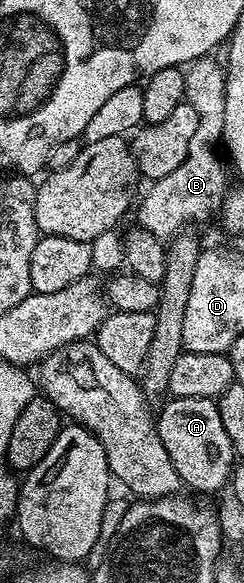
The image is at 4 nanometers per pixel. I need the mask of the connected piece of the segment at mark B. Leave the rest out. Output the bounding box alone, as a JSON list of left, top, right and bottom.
[135,57,227,241]

